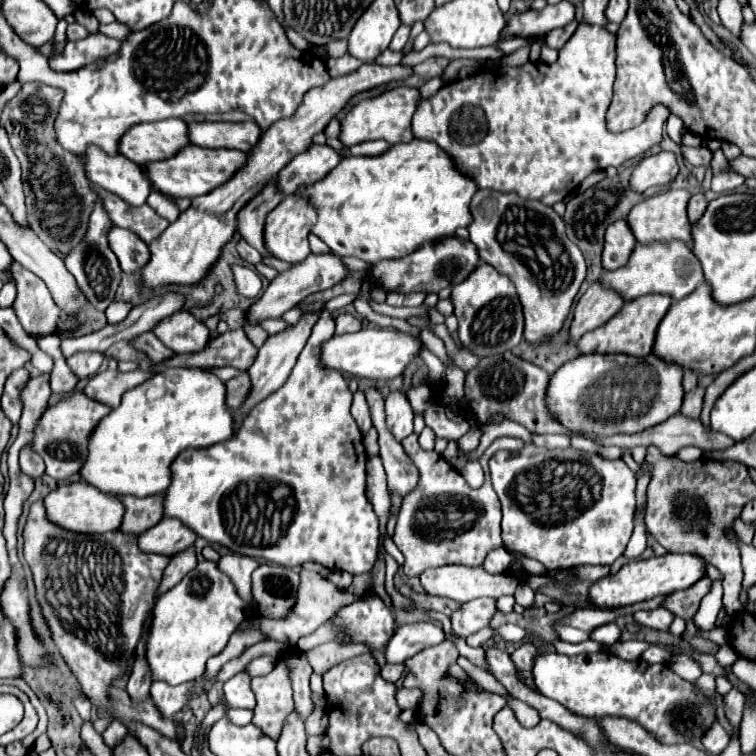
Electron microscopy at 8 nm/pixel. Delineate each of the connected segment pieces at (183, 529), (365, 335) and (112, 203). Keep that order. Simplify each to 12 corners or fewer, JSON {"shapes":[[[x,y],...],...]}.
{"shapes":[[[166,519],[138,535],[140,551],[168,555],[196,535],[180,519]],[[388,329],[334,335],[324,367],[358,379],[402,375],[420,339]],[[96,185],[116,227],[128,227],[146,243],[168,227],[148,203],[132,207]]]}

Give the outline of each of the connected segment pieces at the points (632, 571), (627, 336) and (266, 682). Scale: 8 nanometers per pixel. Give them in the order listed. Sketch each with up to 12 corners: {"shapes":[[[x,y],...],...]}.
{"shapes":[[[674,553],[630,561],[588,591],[624,607],[688,589],[706,561]],[[672,299],[628,301],[578,349],[644,357]],[[286,659],[254,677],[252,723],[278,739],[294,707]]]}

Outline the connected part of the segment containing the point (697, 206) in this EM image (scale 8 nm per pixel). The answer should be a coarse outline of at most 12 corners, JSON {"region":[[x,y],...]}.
{"region":[[702,193],[690,197],[688,217],[696,223],[702,217],[708,201]]}

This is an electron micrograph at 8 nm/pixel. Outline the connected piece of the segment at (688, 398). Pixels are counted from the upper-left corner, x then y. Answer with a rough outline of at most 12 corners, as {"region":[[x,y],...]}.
{"region":[[705,389],[684,395],[680,415],[698,417]]}

